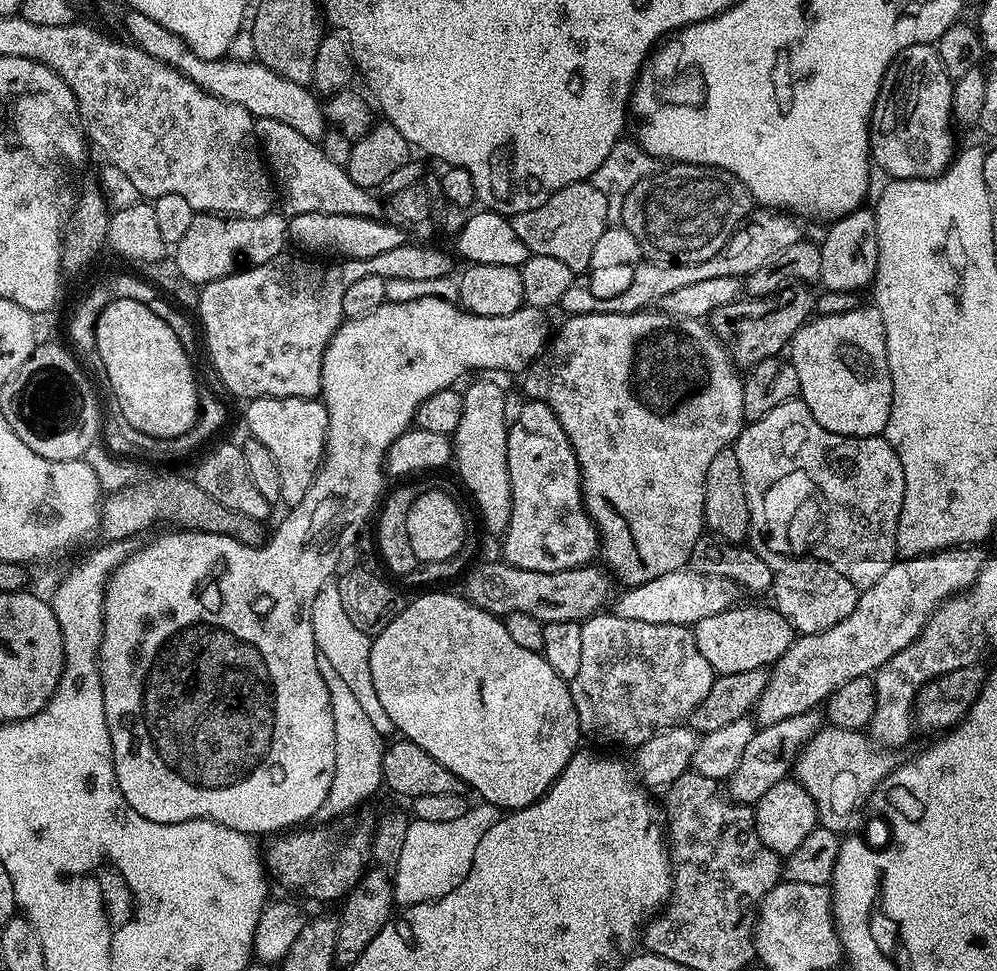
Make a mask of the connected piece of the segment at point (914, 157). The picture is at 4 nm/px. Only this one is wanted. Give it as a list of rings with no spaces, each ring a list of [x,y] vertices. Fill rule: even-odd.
[[[915,44],[906,50],[902,50],[891,62],[886,70],[886,74],[882,78],[882,86],[878,90],[878,98],[874,102],[874,110],[872,111],[872,118],[868,122],[868,150],[870,153],[870,160],[873,165],[876,164],[885,172],[885,177],[893,180],[929,180],[935,176],[940,176],[952,164],[954,157],[958,152],[958,143],[956,144],[956,136],[952,133],[954,124],[952,121],[952,86],[953,79],[949,76],[942,58],[938,54],[935,44]]]

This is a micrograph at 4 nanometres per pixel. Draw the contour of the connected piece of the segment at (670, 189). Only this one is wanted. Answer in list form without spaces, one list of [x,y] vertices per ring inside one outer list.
[[[672,164],[669,165],[664,172],[659,171],[651,174],[646,179],[640,179],[638,183],[632,185],[630,191],[627,192],[626,198],[623,199],[623,206],[620,208],[621,227],[624,227],[632,234],[634,238],[638,239],[641,253],[649,260],[655,263],[679,263],[679,264],[693,264],[694,262],[706,261],[714,256],[725,245],[726,241],[733,235],[733,233],[740,227],[740,225],[747,219],[748,213],[753,211],[754,201],[751,193],[745,188],[745,184],[738,181],[734,174],[729,171],[724,171],[721,168],[706,167],[701,164]]]

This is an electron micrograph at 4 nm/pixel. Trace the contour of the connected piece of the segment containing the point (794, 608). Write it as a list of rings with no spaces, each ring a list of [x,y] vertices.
[[[796,558],[784,569],[775,573],[770,596],[773,596],[776,611],[782,614],[795,628],[797,633],[809,636],[822,630],[830,630],[830,626],[838,626],[842,618],[850,618],[858,606],[861,589],[850,582],[838,570],[834,570],[823,560],[811,558]]]

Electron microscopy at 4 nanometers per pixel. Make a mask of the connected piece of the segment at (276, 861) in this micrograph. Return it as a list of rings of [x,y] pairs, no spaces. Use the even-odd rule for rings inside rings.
[[[352,824],[340,836],[336,836],[331,827],[316,826],[292,830],[281,835],[280,840],[266,852],[266,868],[271,879],[292,892],[301,892],[312,900],[343,901],[357,882],[369,871],[372,859],[372,838],[369,825]],[[308,828],[308,829],[307,829]],[[304,831],[305,832],[300,832]],[[276,879],[276,880],[275,880]]]

